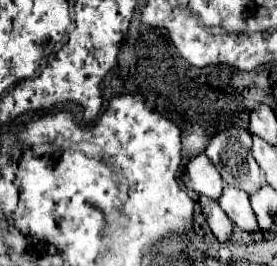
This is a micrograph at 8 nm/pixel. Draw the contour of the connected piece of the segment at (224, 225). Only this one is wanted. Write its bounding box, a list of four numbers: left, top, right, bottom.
[200,195,232,241]

